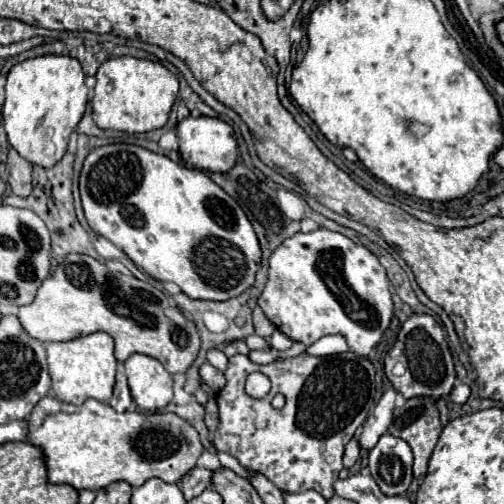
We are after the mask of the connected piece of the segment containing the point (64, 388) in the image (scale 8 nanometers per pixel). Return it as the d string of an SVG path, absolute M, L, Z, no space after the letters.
M90 333L66 343L48 343L46 353L52 391L58 401L74 405L82 405L86 399L96 399L102 403L110 401L116 375L116 357L114 339L108 333Z

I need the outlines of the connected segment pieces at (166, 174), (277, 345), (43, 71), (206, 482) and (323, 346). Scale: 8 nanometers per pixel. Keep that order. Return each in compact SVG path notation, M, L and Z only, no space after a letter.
M116 143L116 145L104 145L98 149L92 149L84 161L82 173L80 173L80 195L82 195L82 207L84 207L84 215L88 225L102 237L110 239L116 247L120 247L136 265L138 269L142 269L144 273L152 275L158 281L172 281L176 283L190 299L208 299L208 301L228 301L232 297L238 297L240 293L244 293L256 277L256 271L260 267L260 259L262 259L262 251L258 245L258 237L254 233L252 223L248 221L246 213L242 211L242 207L222 189L218 187L206 173L198 171L198 169L186 169L178 163L174 163L172 159L168 159L166 155L158 155L152 153L144 147L136 147L136 145L126 145L126 143Z
M276 331L276 333L270 337L270 345L272 345L274 349L286 351L286 349L290 349L290 347L292 347L292 339L290 339L290 337L286 337L284 333Z
M44 55L26 59L10 69L2 111L4 129L8 133L10 145L30 165L52 167L64 157L68 137L86 111L88 87L84 83L84 77L86 75L78 59L64 55Z
M192 467L180 481L180 491L184 493L184 497L190 501L196 495L200 495L204 489L208 489L212 485L212 471L210 469L202 469L202 467Z
M326 335L308 347L310 355L320 355L320 357L346 353L346 351L348 351L348 343L340 335Z

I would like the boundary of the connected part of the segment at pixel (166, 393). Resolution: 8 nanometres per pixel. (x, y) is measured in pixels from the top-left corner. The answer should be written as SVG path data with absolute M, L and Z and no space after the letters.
M136 353L124 367L132 399L142 411L158 411L172 401L172 375L160 361Z

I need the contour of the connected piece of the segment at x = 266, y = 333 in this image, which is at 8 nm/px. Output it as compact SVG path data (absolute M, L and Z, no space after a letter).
M260 307L254 309L254 331L260 337L270 337L276 331L276 327L272 325L272 321L268 321L268 317L262 313Z

